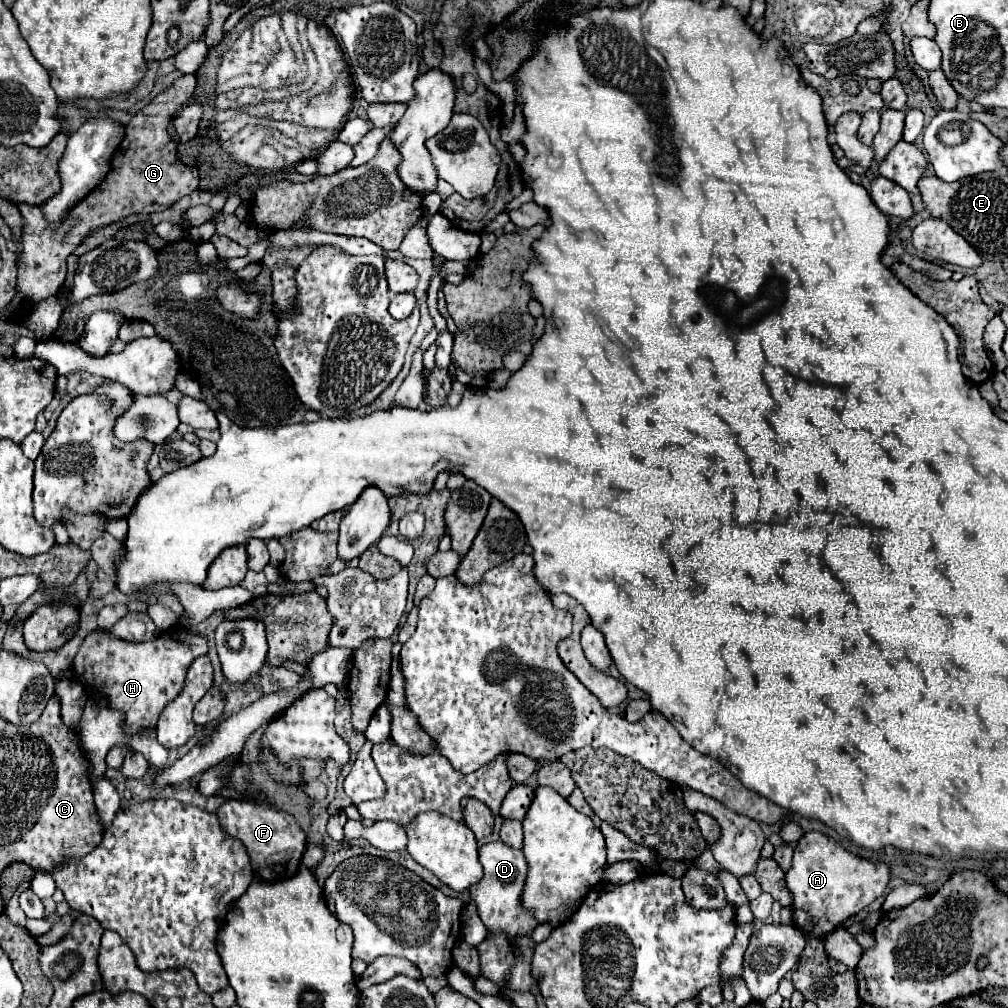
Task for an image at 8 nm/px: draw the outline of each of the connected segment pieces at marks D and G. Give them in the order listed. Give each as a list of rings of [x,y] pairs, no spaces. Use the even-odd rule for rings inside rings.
[[[498,840],[498,842],[488,842],[480,848],[480,864],[484,866],[484,878],[470,890],[470,894],[472,894],[472,902],[478,906],[478,914],[482,922],[490,926],[488,938],[478,946],[482,976],[502,984],[502,992],[506,992],[508,988],[526,992],[532,988],[532,984],[536,984],[536,980],[530,976],[530,960],[534,952],[530,934],[536,928],[536,922],[532,914],[520,906],[522,902],[520,896],[528,872],[526,858],[522,850],[512,848]],[[516,952],[518,952],[518,960],[516,960]],[[502,954],[506,962],[502,962]],[[508,972],[510,978],[504,980]]]
[[[186,74],[174,80],[164,92],[160,92],[148,106],[144,106],[126,126],[124,144],[112,160],[112,170],[84,200],[70,208],[70,212],[58,222],[48,224],[38,206],[18,204],[22,214],[22,252],[18,260],[18,292],[24,298],[44,300],[54,296],[66,278],[66,258],[96,230],[124,220],[130,214],[164,212],[176,204],[182,196],[198,190],[198,170],[188,168],[176,156],[176,142],[168,134],[170,118],[174,112],[190,100],[196,86],[196,76]]]

